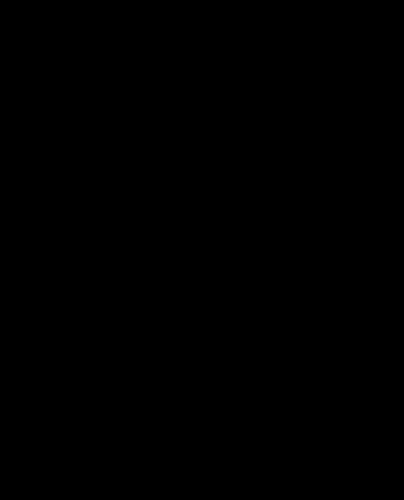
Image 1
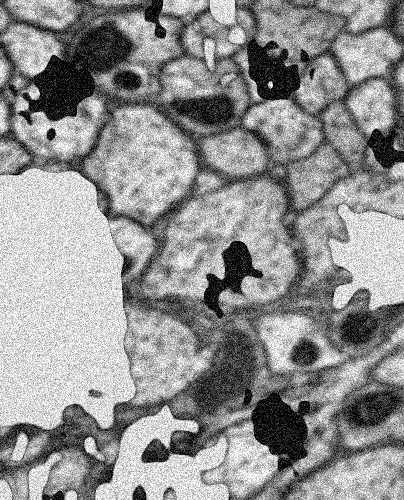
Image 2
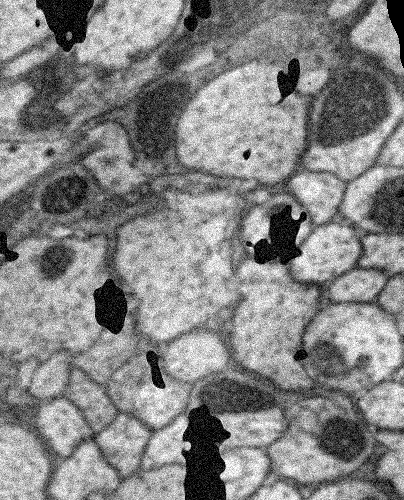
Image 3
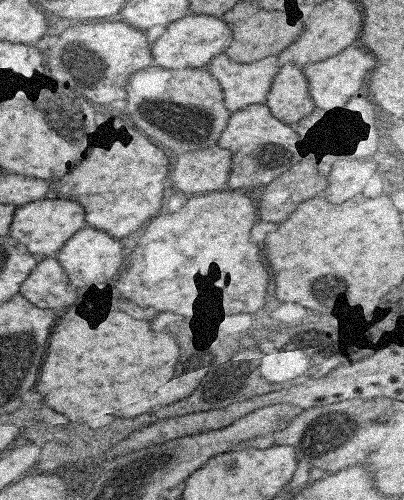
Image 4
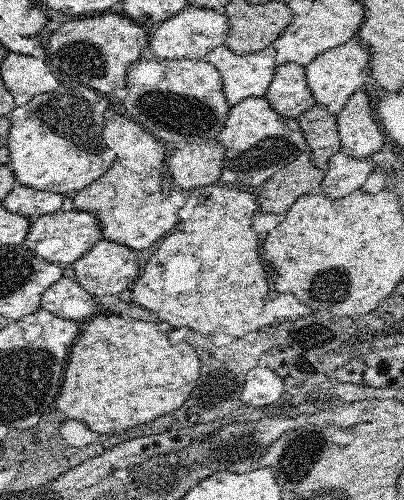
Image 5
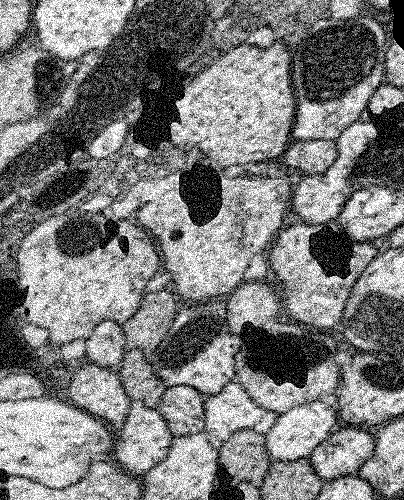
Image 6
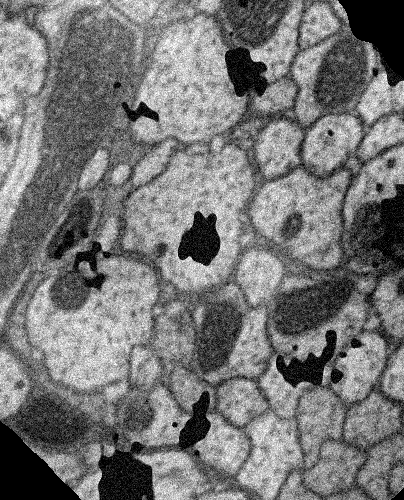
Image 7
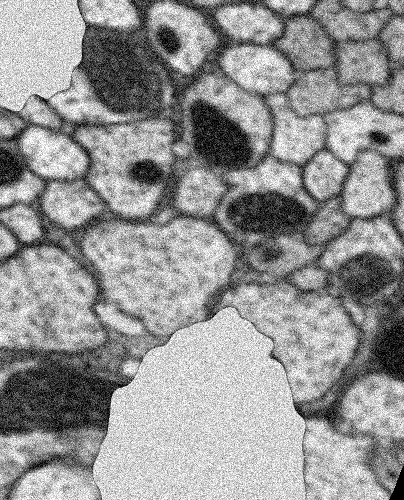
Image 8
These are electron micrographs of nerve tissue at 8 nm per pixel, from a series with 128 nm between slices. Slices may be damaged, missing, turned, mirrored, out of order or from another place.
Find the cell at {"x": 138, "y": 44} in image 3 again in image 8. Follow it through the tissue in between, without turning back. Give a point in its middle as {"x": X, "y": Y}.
{"x": 60, "y": 498}

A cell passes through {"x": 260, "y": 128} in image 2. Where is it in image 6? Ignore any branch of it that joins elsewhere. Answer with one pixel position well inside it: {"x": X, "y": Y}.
{"x": 198, "y": 349}

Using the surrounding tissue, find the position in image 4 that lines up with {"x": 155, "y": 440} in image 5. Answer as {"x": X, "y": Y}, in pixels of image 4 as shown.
{"x": 165, "y": 427}

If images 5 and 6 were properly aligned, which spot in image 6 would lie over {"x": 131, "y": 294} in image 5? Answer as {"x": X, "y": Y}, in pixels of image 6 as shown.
{"x": 282, "y": 188}

